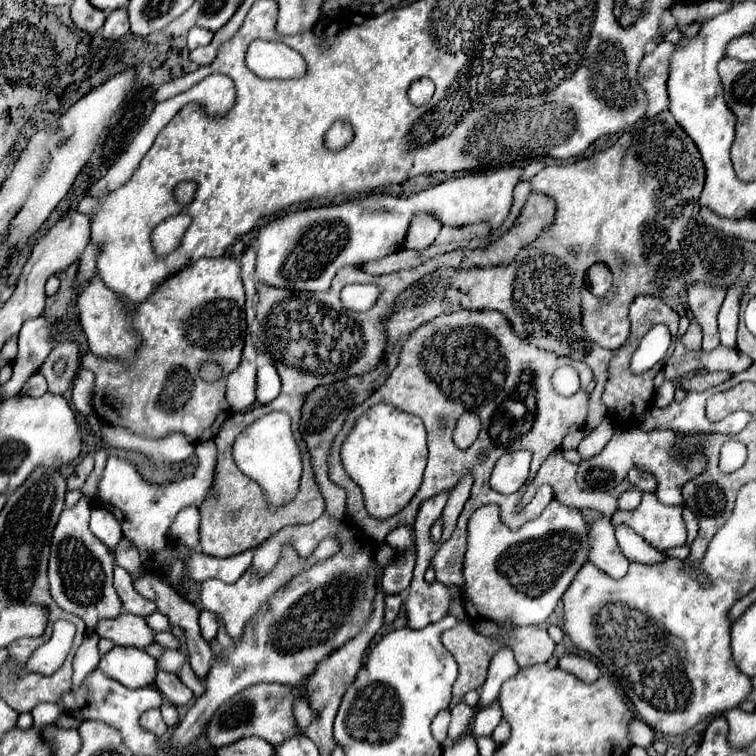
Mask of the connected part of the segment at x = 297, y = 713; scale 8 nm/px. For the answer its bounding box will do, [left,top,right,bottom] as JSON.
[294,690,313,731]

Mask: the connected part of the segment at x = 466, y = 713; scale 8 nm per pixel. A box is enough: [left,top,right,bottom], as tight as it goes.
[449,702,475,738]

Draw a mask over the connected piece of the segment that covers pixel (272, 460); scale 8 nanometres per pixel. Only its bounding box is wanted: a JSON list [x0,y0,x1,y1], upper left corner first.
[233,412,301,508]

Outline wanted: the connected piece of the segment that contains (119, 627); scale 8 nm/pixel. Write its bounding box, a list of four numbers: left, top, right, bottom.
[95,614,153,648]

